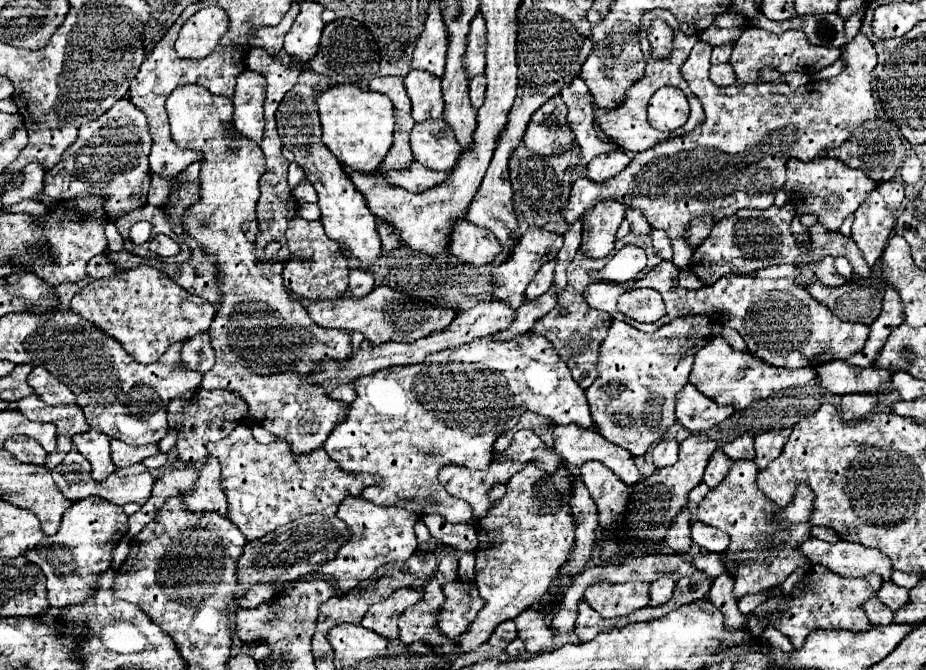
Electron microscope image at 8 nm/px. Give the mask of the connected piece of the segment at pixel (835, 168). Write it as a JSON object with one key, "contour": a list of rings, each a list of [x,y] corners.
{"contour":[[[817,156],[811,162],[801,162],[795,158],[787,160],[785,192],[789,202],[797,208],[797,218],[803,214],[815,214],[819,218],[819,224],[827,226],[829,230],[839,230],[841,222],[859,208],[859,204],[875,186],[877,182],[867,178],[863,172],[853,170],[829,156]]]}

